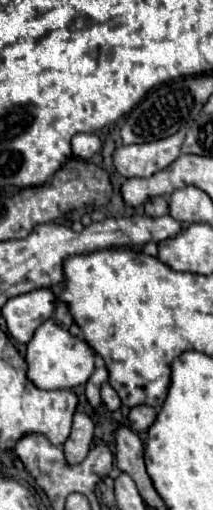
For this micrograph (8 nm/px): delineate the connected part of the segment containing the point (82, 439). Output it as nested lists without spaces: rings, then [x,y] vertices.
[[[75,413],[71,435],[63,445],[65,459],[69,465],[81,463],[93,443],[93,421],[85,413]]]

